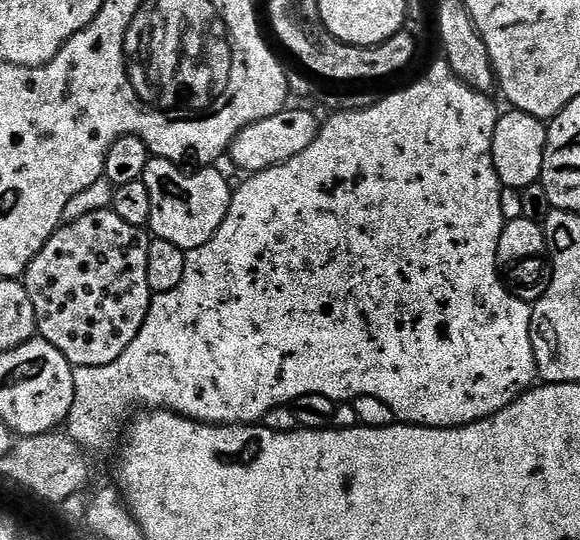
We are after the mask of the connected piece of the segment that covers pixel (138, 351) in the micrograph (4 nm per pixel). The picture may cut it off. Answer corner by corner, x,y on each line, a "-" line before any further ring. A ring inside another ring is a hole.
445,61
434,63
426,71
423,79
415,81
411,87
406,87
403,91
394,91
391,95
386,95
382,100
371,102
370,106
362,107
359,111
339,111
329,116
330,120
319,130
314,136
314,140
308,145
308,149
304,149
304,153
300,153
296,157
292,157
288,161
284,161
275,167
269,167
266,171
255,171
242,184
233,188
230,197
230,208
224,217
224,221
220,225
220,229
216,229
216,233
203,247
198,247
195,251
185,252
186,264
184,265
184,277
180,281
180,285
171,291
163,291
155,294
150,301
150,308
146,314
144,325
140,329
140,333
136,333
136,337
132,341
132,345
128,345
128,349
124,349
124,353
120,353
120,357
116,357
116,361
112,361
103,367
75,367
74,368
74,400
72,401
72,409
70,416
66,418
64,424
65,434
71,437
79,447
87,452
91,451
110,451
119,446
120,440
124,435
124,423
120,420
126,414
131,414
130,407
138,407
134,409
165,409
174,411
177,415
183,415
185,419
194,419
197,423
245,423
247,425
257,424
273,407
278,407
281,403
286,405
293,404
295,399
304,397
305,395
317,395
320,398
329,399
331,401
353,401
361,395
364,397
376,397
376,401
384,401
384,405
388,405
388,409
392,409
395,420
408,423
416,427
466,427
469,423
475,423
481,419
488,418
489,415
500,413
500,409
507,407
513,399
519,399
522,392
529,391
535,386
538,379
538,366
536,365
536,357
532,349
532,337
530,336
530,312
531,304
525,303
523,299
517,299
506,286
499,270
498,270
498,246
500,245
500,233
507,221
501,215
500,197
502,184
498,182
498,174
494,172
494,161
491,159
492,153
492,137
496,133
496,125
498,124
499,108
494,108
494,103
489,94
483,94
481,91
470,87
463,79
458,79
454,75
452,68

